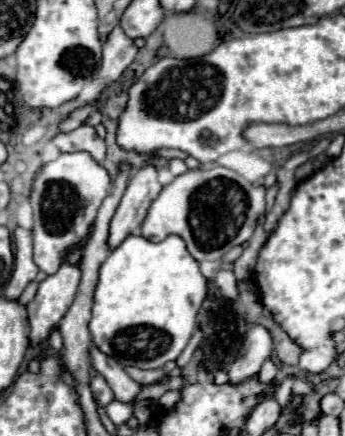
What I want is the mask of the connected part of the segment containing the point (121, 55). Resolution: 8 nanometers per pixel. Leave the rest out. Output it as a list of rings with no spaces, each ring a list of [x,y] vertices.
[[[117,26],[103,44],[103,66],[97,78],[105,82],[105,88],[119,80],[119,76],[131,66],[135,54],[137,48],[133,46],[133,40],[125,36],[121,26]]]

